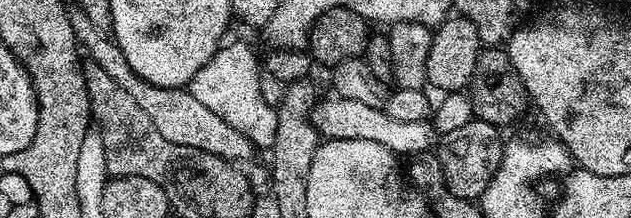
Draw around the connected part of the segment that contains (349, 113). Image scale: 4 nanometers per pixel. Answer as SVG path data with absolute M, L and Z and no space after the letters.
M340 98L319 100L315 104L311 119L321 138L334 140L368 140L384 145L394 154L413 157L429 152L436 141L436 132L431 122L400 121L383 108L361 104L360 101Z

